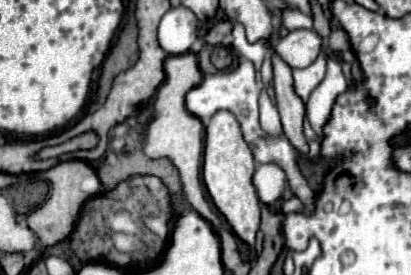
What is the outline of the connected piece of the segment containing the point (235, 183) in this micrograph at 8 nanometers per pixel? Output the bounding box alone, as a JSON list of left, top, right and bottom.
[203,110,261,246]

